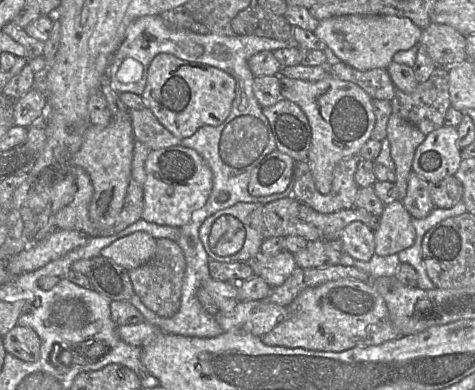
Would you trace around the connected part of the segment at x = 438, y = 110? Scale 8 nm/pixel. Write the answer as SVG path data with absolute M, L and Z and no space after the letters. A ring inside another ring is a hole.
M437 66L429 79L418 83L412 93L405 93L395 88L395 95L390 101L392 113L416 126L425 136L444 125L445 114L451 106L449 95L448 68Z

